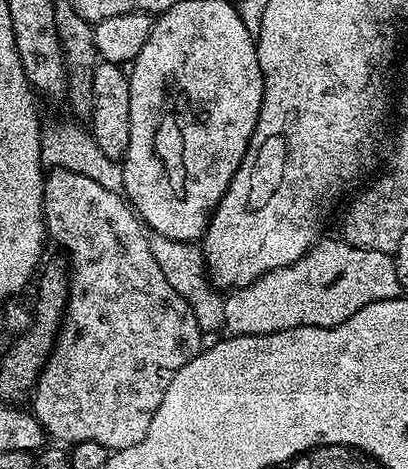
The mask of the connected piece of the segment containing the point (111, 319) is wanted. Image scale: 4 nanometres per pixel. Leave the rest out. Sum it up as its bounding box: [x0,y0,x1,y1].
[32,166,204,452]

